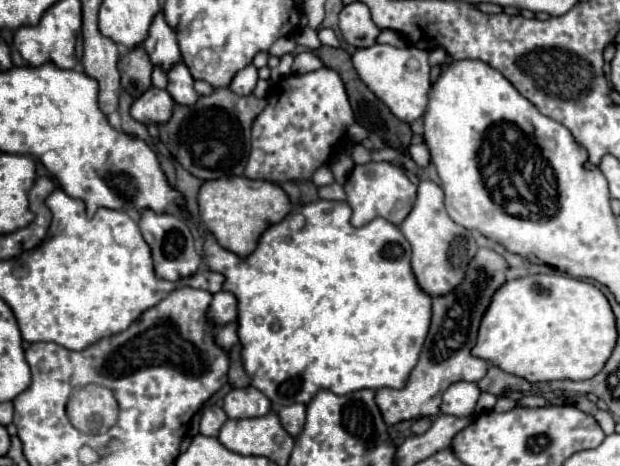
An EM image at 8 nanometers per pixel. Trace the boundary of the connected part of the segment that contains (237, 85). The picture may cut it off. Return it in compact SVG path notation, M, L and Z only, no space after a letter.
M250 64L234 76L234 80L230 84L230 90L236 92L238 96L248 96L248 94L254 92L256 82L258 82L258 70L256 70L256 66Z

